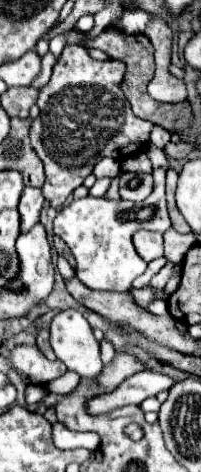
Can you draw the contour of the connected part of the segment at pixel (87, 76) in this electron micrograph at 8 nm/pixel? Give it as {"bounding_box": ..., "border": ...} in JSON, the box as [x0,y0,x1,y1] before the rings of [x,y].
{"bounding_box":[30,45,154,207],"border":[[[66,45],[54,65],[50,81],[40,89],[40,97],[36,103],[40,107],[40,117],[32,121],[30,141],[34,151],[44,163],[46,183],[42,187],[42,193],[52,207],[60,207],[66,201],[66,197],[84,183],[84,179],[92,173],[92,167],[102,157],[112,157],[116,161],[122,161],[128,153],[136,153],[138,149],[142,149],[150,139],[150,131],[154,125],[150,121],[136,117],[130,109],[126,95],[122,93],[120,85],[124,73],[126,73],[126,65],[122,61],[116,59],[96,61],[88,55],[86,47]]]}

